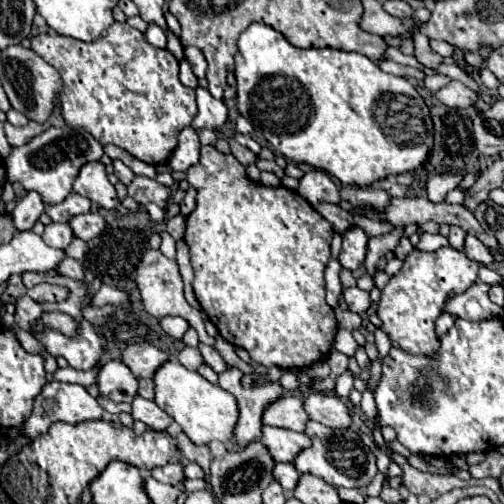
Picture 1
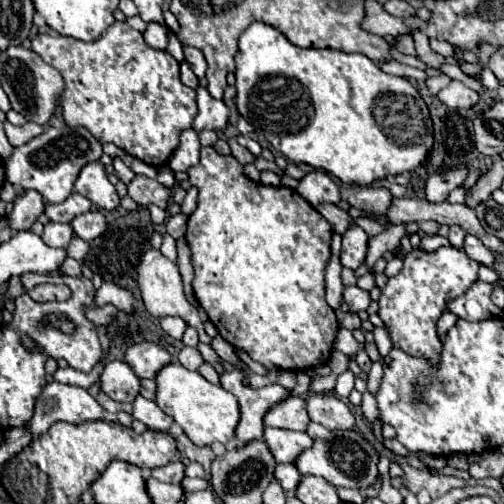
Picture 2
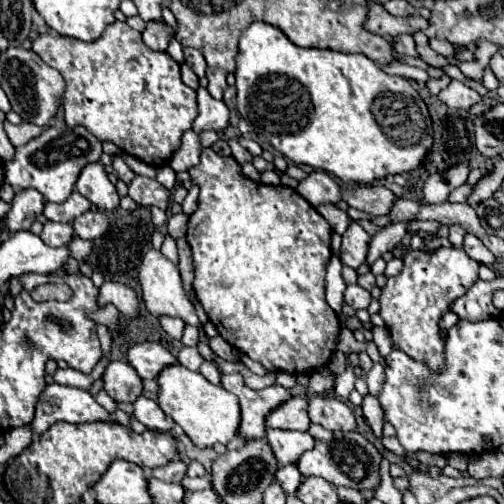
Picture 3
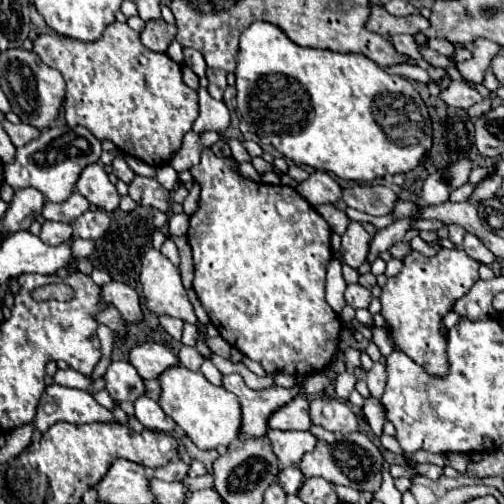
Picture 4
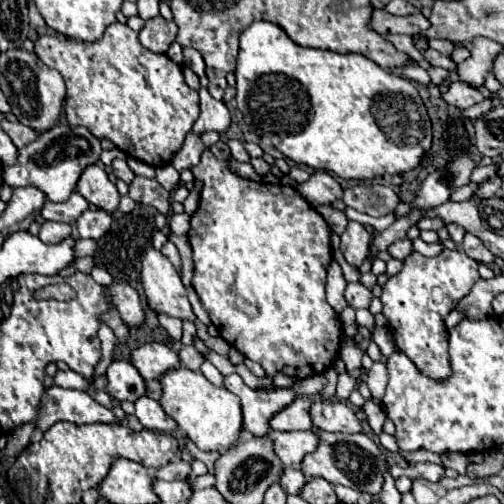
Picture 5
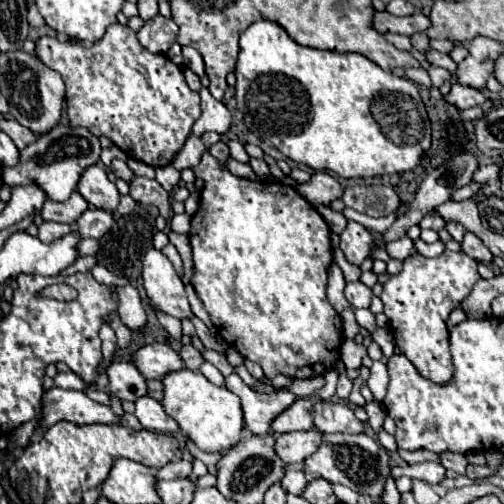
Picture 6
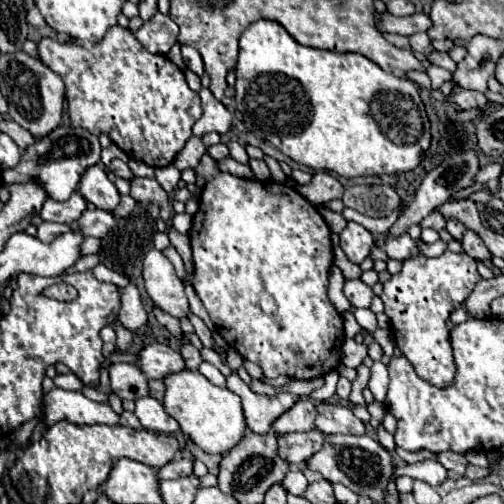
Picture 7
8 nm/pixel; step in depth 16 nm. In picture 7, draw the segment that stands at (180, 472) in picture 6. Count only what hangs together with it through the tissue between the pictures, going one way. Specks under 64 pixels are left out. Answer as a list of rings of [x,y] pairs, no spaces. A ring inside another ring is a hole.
[[[174,460],[174,462],[168,462],[166,466],[162,466],[158,470],[160,478],[164,480],[172,480],[172,478],[180,478],[180,476],[190,476],[192,474],[192,466],[194,462],[192,460]]]

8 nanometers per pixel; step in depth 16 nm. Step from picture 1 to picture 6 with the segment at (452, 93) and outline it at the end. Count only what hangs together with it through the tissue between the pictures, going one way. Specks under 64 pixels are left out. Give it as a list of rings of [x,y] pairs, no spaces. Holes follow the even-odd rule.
[[[452,84],[452,90],[446,94],[446,100],[450,104],[456,104],[460,110],[466,110],[466,108],[484,104],[486,102],[486,96],[482,92],[478,92],[478,90],[464,88],[460,84]]]

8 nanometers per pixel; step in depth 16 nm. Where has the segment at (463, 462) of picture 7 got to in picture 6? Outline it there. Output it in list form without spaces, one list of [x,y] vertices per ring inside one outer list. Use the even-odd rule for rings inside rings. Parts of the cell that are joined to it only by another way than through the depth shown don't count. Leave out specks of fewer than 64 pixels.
[[[446,451],[440,454],[440,462],[446,469],[451,469],[459,475],[465,475],[469,464],[465,454]]]

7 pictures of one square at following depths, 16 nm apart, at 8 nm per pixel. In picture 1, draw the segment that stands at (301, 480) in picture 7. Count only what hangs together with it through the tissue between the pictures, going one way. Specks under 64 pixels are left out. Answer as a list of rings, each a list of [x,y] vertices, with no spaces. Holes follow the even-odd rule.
[[[276,464],[276,468],[274,468],[274,478],[282,484],[282,488],[284,490],[294,490],[296,488],[296,484],[298,484],[298,480],[300,480],[300,474],[298,474],[298,470],[294,468],[294,464]]]

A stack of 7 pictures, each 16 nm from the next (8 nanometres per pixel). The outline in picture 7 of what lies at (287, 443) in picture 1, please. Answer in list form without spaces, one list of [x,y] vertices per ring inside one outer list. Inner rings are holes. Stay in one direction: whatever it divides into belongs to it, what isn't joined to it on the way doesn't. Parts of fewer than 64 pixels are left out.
[[[320,430],[312,432],[294,432],[292,436],[280,438],[280,454],[294,466],[306,462],[312,454],[316,454],[324,446],[324,434]]]

